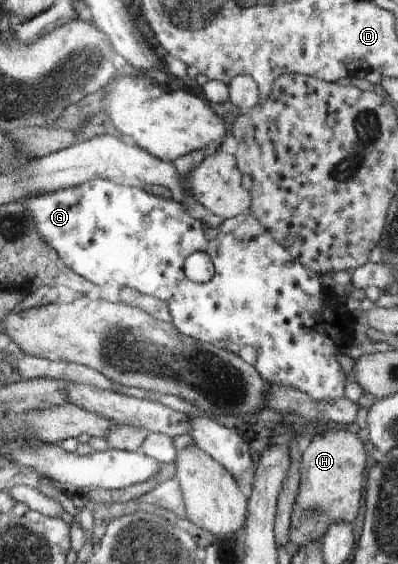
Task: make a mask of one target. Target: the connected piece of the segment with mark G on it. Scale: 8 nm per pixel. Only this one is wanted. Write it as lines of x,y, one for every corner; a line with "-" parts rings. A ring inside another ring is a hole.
97,178
86,181
77,187
66,187
56,189
52,192
35,194
29,196
24,203
29,211
29,215
35,222
39,235
58,253
58,256
65,262
65,265
72,269
76,274
88,279
95,285
101,287
133,287
142,294
147,294
168,305
168,310
171,316
171,323
176,327
177,331
192,337
204,344
214,344
220,341
233,341
241,348
245,345
251,345
257,349
257,360
254,368
259,372
259,375
269,384
295,388
310,395
315,401
330,400
344,395
343,388
345,387
347,375
343,372
343,368
337,362
335,352
343,350
353,344
355,328
357,323
347,310
344,300
337,298
329,293
330,290
325,289
321,285
320,273
312,272
305,269
272,235
271,232
249,211
237,214
235,217
227,218
222,221
218,227
219,233
214,240
207,240
203,231
205,225
202,220
195,219
189,216
185,204
180,204
178,201
165,199
161,196
150,194
141,188
134,188
125,184
118,184
108,179
-
193,252
205,252
213,260
215,275
208,281
195,284
184,274
184,261

